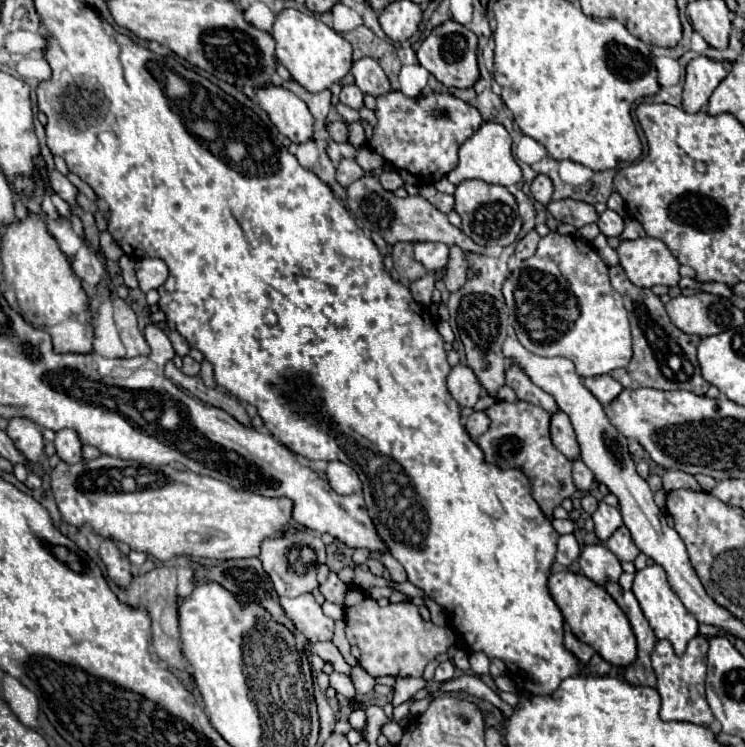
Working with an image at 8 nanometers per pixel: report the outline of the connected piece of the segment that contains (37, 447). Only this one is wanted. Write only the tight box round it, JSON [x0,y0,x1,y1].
[7,418,43,464]

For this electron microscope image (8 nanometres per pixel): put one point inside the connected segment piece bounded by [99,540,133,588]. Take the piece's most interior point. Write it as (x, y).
(118, 567)

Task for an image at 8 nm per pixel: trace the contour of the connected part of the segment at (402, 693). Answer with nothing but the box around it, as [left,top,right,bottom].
[393,678,425,706]

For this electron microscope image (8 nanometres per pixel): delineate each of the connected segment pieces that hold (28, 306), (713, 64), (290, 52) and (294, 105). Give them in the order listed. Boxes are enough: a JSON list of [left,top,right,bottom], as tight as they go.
[[3,214,93,352],[683,56,727,112],[271,8,351,92],[251,84,313,144]]

